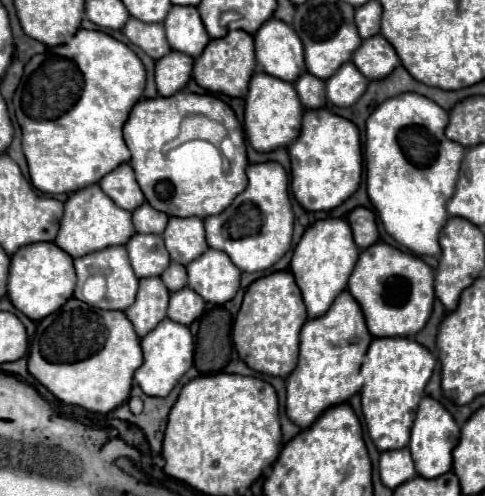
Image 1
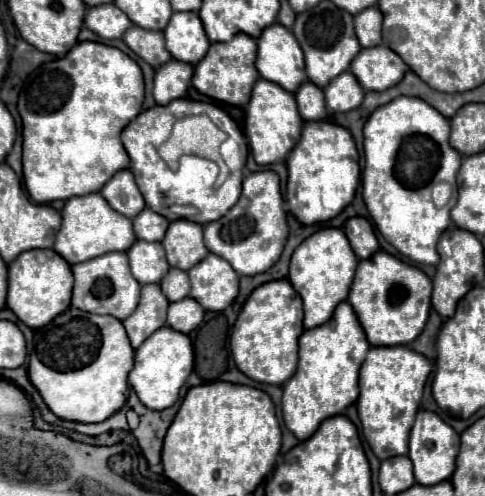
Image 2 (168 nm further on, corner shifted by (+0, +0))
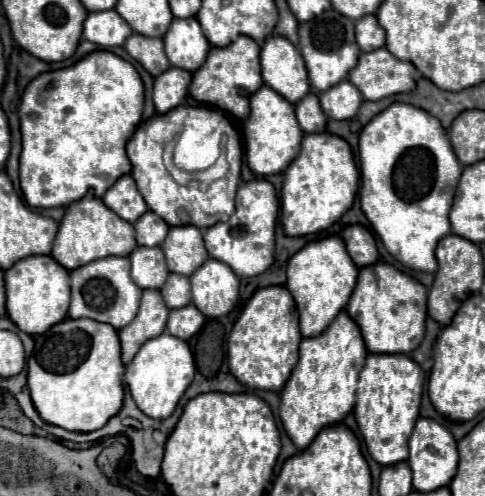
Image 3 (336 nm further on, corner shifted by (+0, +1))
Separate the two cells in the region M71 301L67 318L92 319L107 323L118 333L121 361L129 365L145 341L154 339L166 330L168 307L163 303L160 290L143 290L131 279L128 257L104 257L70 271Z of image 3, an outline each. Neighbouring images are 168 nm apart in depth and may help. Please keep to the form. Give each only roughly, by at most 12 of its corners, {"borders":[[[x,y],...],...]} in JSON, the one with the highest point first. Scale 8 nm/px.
{"borders":[[[128,257],[70,271],[67,318],[129,326],[143,289]],[[143,290],[140,308],[119,330],[129,365],[145,341],[166,330],[160,290]]]}

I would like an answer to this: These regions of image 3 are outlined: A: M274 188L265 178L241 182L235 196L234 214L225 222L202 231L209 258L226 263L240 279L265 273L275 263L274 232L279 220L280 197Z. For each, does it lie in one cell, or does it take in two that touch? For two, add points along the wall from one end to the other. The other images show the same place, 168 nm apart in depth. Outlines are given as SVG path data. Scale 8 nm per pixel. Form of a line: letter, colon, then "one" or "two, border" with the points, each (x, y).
A: one

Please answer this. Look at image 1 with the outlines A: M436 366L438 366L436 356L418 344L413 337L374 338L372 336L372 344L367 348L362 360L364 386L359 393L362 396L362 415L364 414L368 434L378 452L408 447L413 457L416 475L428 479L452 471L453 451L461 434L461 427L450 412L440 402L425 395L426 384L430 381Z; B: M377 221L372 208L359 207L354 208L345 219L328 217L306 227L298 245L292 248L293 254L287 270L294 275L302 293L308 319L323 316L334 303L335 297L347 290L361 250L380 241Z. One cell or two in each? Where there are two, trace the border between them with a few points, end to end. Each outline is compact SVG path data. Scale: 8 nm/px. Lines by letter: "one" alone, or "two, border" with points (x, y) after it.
A: two, border (424, 394), (414, 412), (407, 446)
B: two, border (345, 219), (350, 228), (353, 241), (361, 249)

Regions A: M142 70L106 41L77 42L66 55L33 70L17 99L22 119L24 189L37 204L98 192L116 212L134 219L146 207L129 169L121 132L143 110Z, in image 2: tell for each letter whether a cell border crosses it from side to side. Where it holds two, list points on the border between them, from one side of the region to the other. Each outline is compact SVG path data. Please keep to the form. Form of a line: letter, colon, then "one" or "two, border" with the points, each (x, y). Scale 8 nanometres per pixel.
A: two, border (128, 169), (123, 168), (116, 171), (99, 190)

